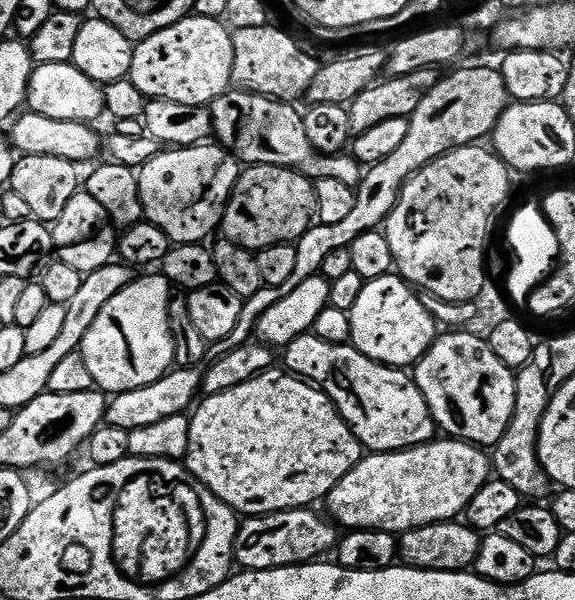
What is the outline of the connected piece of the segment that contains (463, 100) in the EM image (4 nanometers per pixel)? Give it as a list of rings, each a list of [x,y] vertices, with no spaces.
[[[471,67],[455,71],[449,76],[442,76],[439,83],[426,94],[424,101],[421,101],[411,115],[408,136],[401,141],[400,148],[385,160],[372,164],[362,174],[359,186],[356,187],[355,205],[349,216],[338,225],[314,224],[300,239],[296,240],[296,268],[293,269],[292,276],[283,285],[264,286],[257,293],[253,293],[253,297],[246,299],[241,321],[237,321],[237,329],[233,329],[229,337],[213,345],[214,354],[221,356],[227,351],[252,342],[259,326],[259,318],[265,312],[273,309],[277,301],[289,297],[302,281],[307,280],[311,275],[318,274],[322,270],[325,259],[334,250],[350,247],[361,233],[380,228],[391,215],[404,185],[412,175],[453,148],[472,146],[488,138],[495,130],[497,121],[510,101],[508,90],[505,89],[503,74],[498,68]]]

